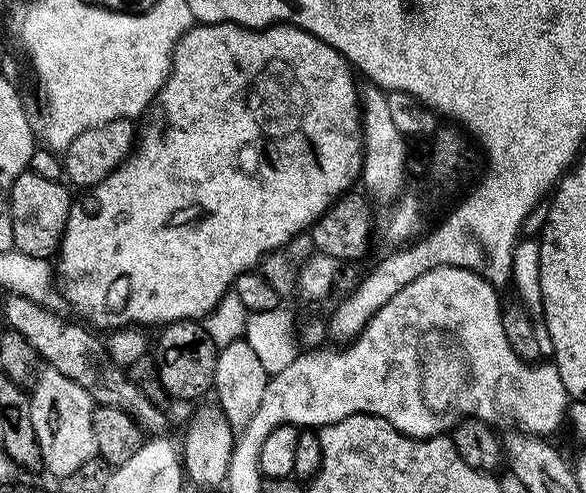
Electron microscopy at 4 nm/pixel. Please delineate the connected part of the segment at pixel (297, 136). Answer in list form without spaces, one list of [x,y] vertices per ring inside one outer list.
[[[197,23],[189,28],[172,52],[172,71],[143,121],[144,129],[141,132],[139,129],[138,143],[108,176],[73,199],[58,253],[58,288],[63,299],[94,323],[112,324],[108,326],[167,326],[176,320],[205,317],[230,291],[238,274],[253,271],[268,253],[299,232],[311,229],[332,201],[349,191],[355,180],[357,183],[361,179],[364,167],[362,100],[352,76],[354,69],[343,54],[290,24],[244,28],[241,24]]]

